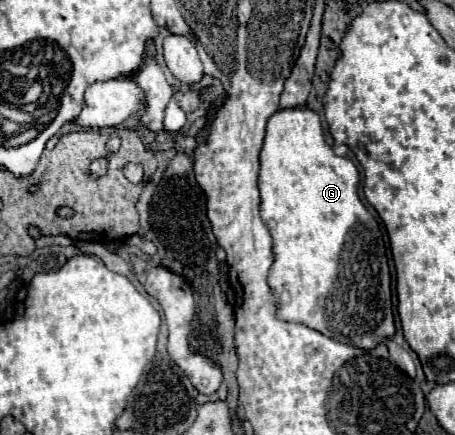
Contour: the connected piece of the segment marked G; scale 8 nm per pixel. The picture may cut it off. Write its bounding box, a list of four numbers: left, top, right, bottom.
[259,107,395,349]

